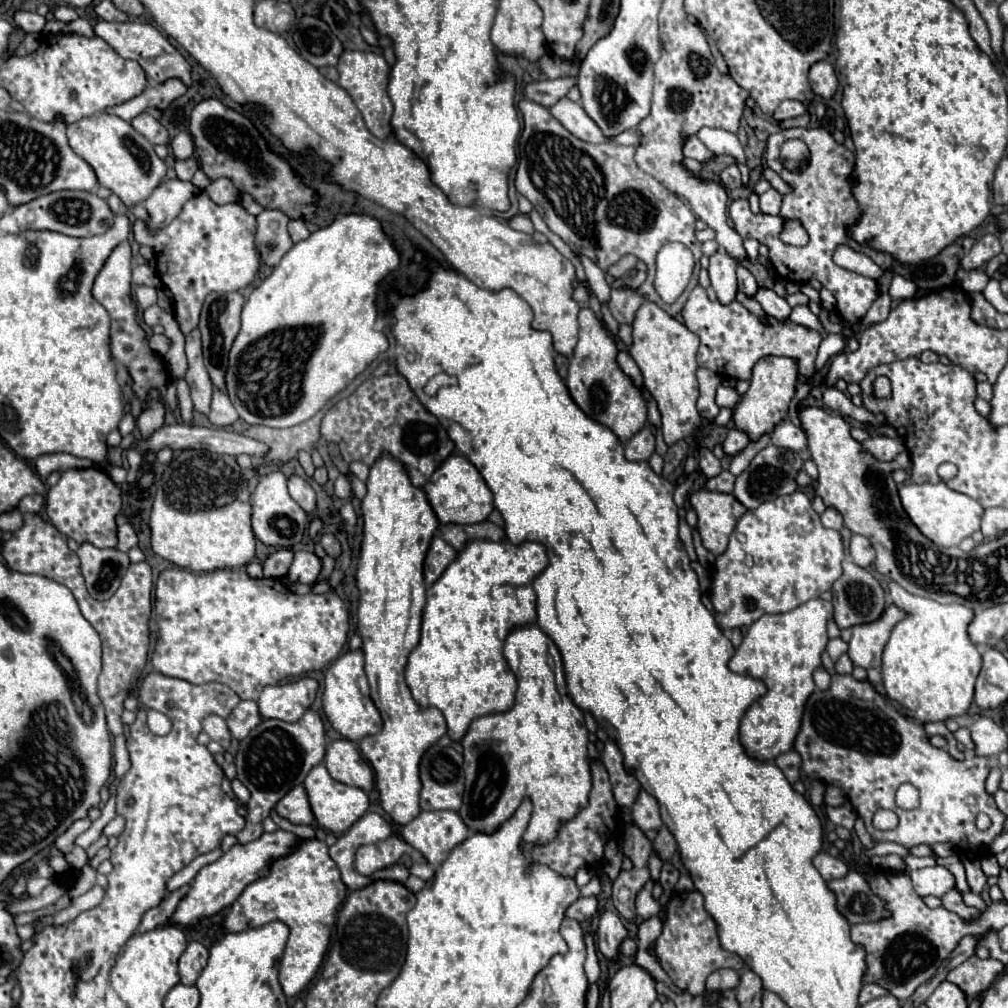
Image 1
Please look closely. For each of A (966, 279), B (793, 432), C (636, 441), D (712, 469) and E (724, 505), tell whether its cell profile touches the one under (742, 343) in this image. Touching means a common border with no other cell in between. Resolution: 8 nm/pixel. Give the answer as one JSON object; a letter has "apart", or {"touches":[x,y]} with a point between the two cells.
{"A":"apart","B":"apart","C":"apart","D":"apart","E":"apart"}

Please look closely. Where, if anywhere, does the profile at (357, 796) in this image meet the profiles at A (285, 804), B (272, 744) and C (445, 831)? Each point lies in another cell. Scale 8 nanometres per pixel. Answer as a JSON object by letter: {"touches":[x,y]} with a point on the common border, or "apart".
{"A":{"touches":[309,803]},"B":{"touches":[310,770]},"C":"apart"}

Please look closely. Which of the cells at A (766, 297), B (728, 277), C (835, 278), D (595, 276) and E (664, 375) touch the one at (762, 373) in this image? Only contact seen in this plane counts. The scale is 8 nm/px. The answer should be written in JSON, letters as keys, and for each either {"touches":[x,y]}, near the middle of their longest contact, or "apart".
{"A":"apart","B":"apart","C":"apart","D":"apart","E":"apart"}

